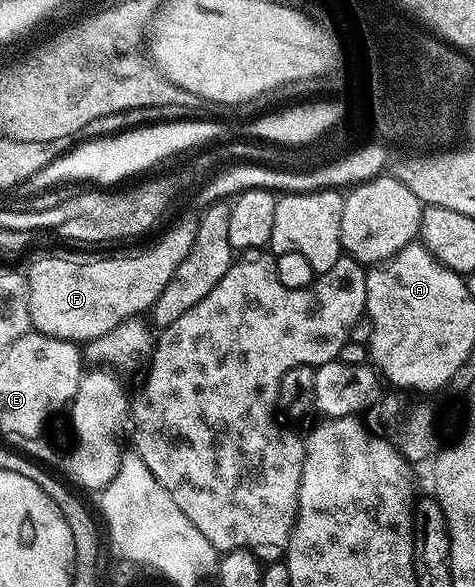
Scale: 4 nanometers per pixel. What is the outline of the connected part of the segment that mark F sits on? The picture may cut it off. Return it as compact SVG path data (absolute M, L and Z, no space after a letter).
M178 223L155 247L150 247L147 251L142 251L139 255L106 255L103 259L65 259L62 255L46 255L43 259L38 259L31 265L28 270L28 282L30 285L30 322L33 330L39 331L42 335L51 335L57 339L69 339L71 343L85 345L91 339L100 337L104 333L108 333L108 329L116 329L116 325L120 325L120 321L132 319L141 316L141 311L149 312L153 308L154 303L160 297L160 293L168 285L168 281L172 277L172 273L180 265L180 261L184 261L184 257L188 257L188 249L192 249L192 241L194 240L195 224Z

